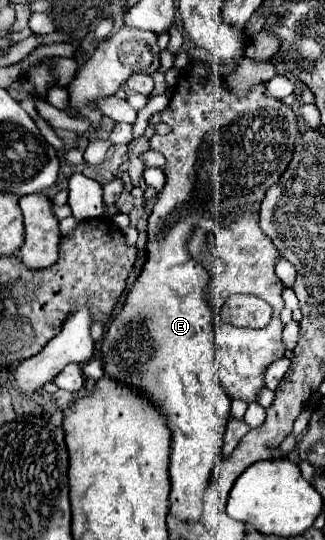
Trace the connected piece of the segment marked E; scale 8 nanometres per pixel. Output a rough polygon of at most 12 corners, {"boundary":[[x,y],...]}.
{"boundary":[[180,75],[166,185],[106,375],[172,431],[170,513],[202,517],[230,397],[186,241],[278,183],[300,133],[256,85]]}

